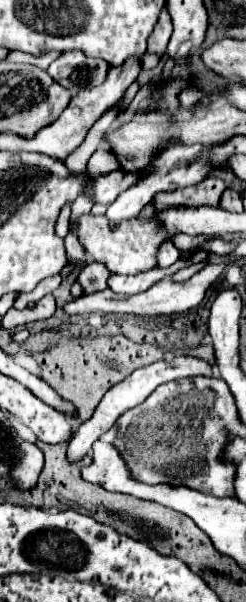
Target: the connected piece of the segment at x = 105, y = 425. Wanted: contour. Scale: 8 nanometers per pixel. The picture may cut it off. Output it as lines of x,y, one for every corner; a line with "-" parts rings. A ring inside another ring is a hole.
174,356
172,360
158,360
154,364
136,368
130,376
126,376
122,382
118,382
116,386
112,386
102,402
98,404
96,412
92,414
90,420
86,420
78,432
72,436
70,446
68,446
68,460
80,460
84,454
90,452
92,444
98,440
100,434
104,434
106,430
110,430
114,426
114,422
118,420
118,416
122,416
126,410
142,404
142,400
146,400
160,384
172,382
172,380
180,380
180,378
194,378
194,376
214,376
214,366
202,358
194,358
194,356

